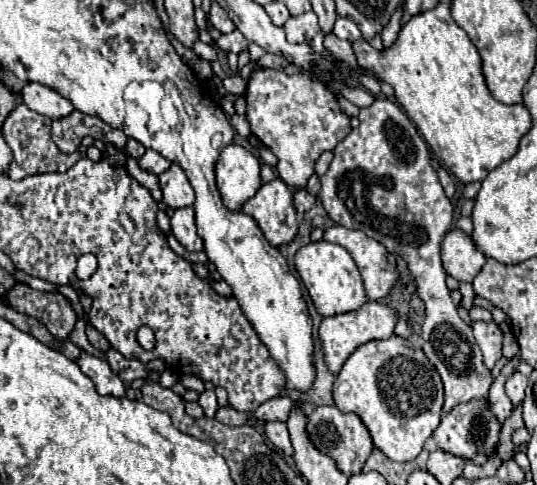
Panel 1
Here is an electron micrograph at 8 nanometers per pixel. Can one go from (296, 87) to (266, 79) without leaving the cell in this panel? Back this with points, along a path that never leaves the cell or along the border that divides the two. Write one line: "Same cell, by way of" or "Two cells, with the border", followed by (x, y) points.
Same cell, by way of (284, 93)

